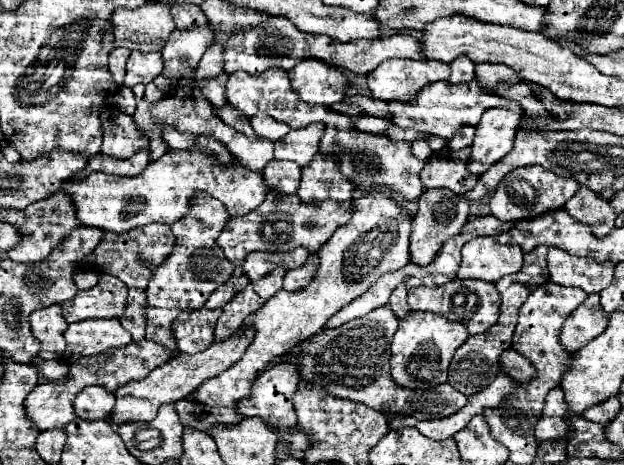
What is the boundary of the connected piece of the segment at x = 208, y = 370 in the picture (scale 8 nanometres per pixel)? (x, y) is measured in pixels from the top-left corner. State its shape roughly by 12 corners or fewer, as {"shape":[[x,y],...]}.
{"shape":[[253,330],[179,354],[115,390],[111,424],[151,422],[231,368]]}

